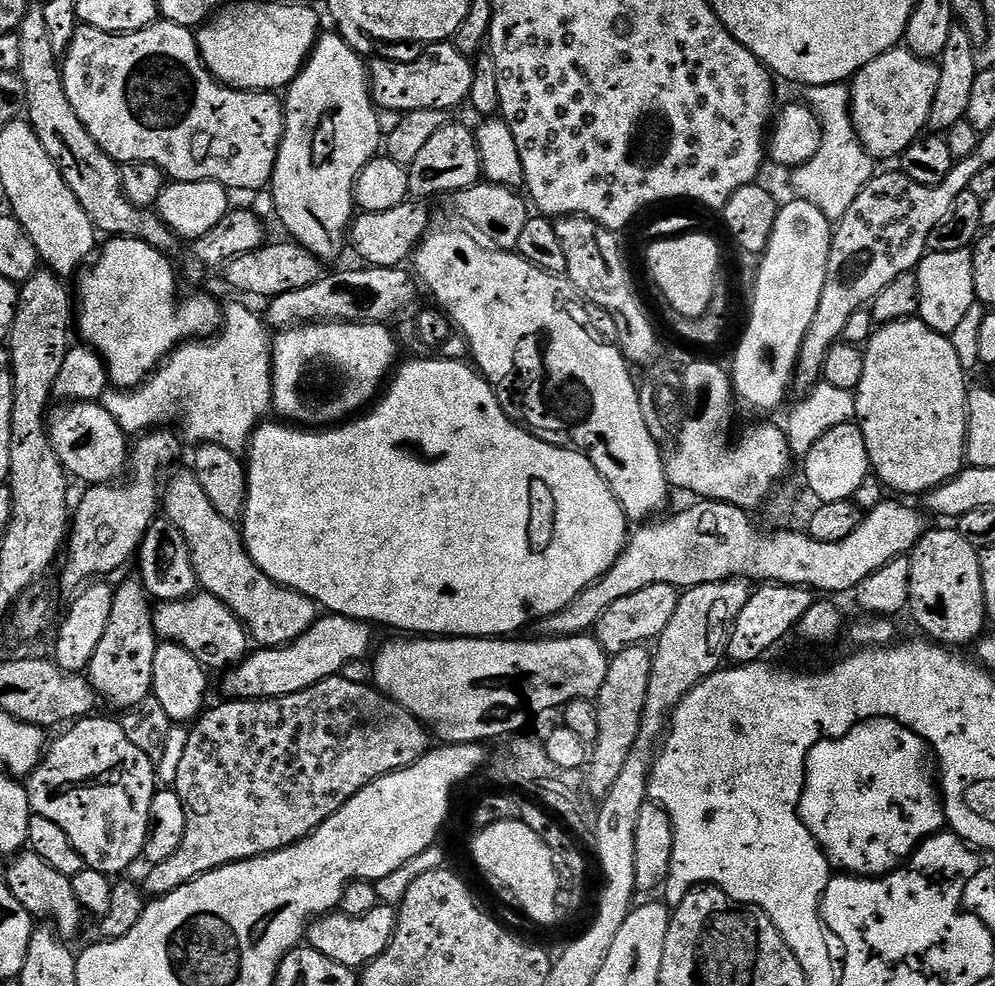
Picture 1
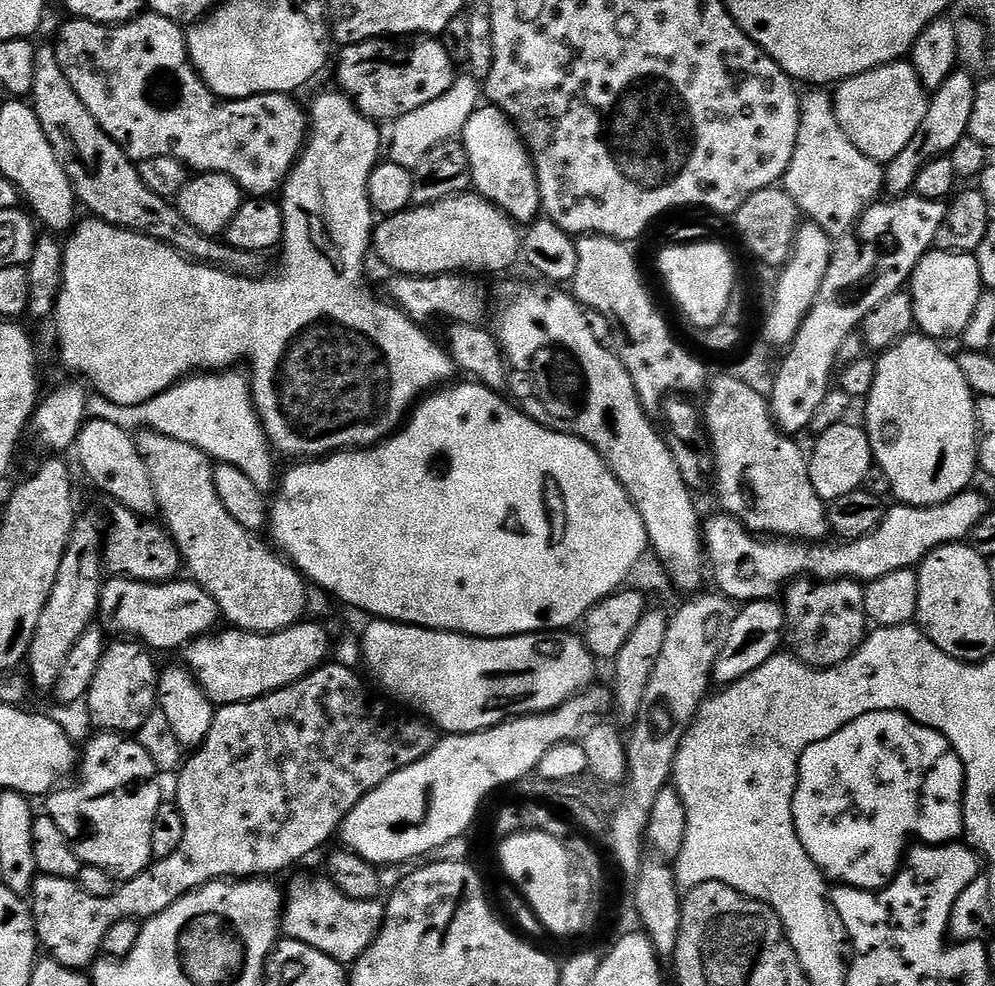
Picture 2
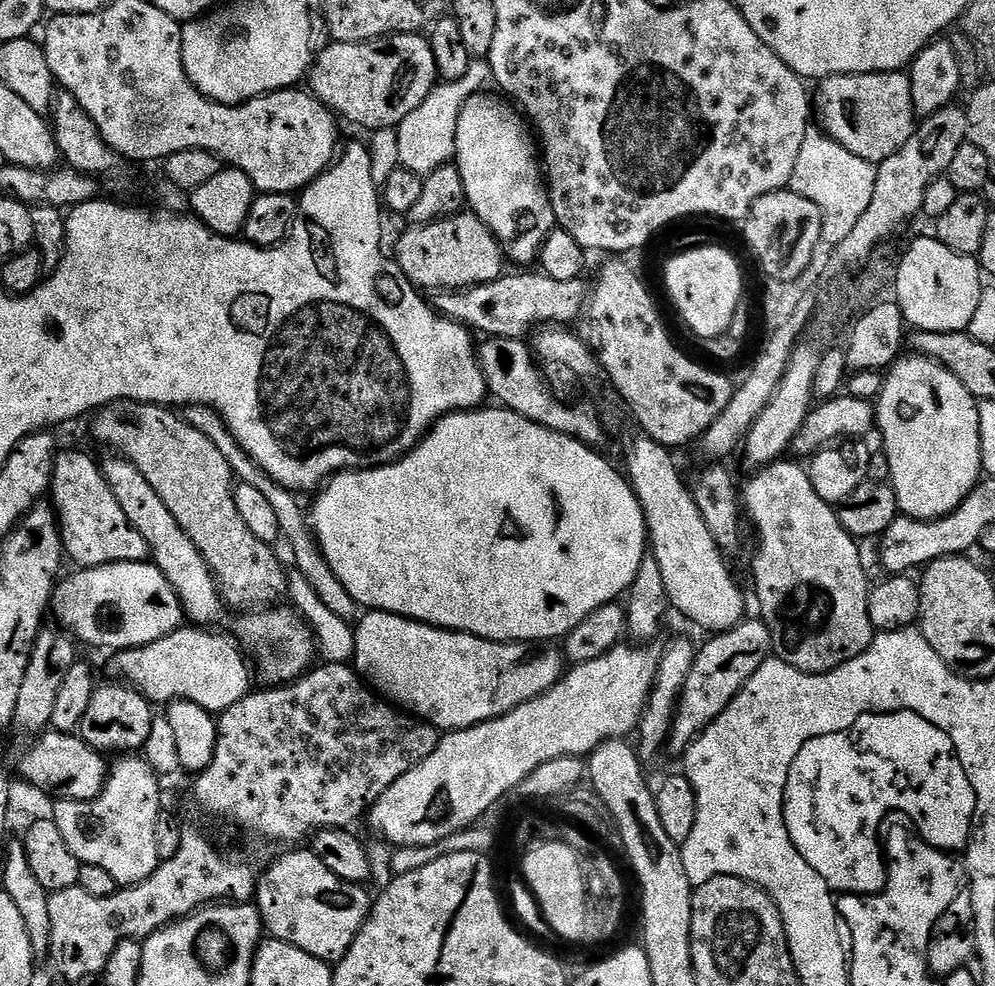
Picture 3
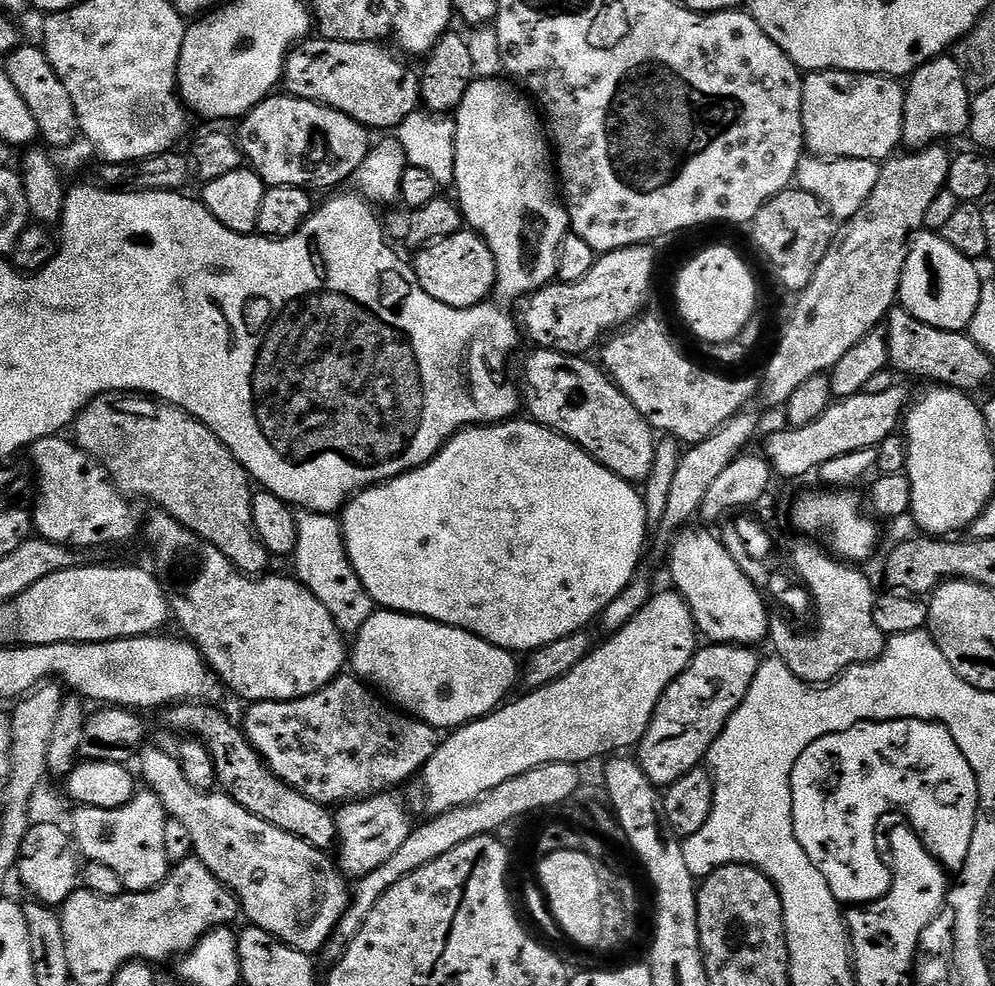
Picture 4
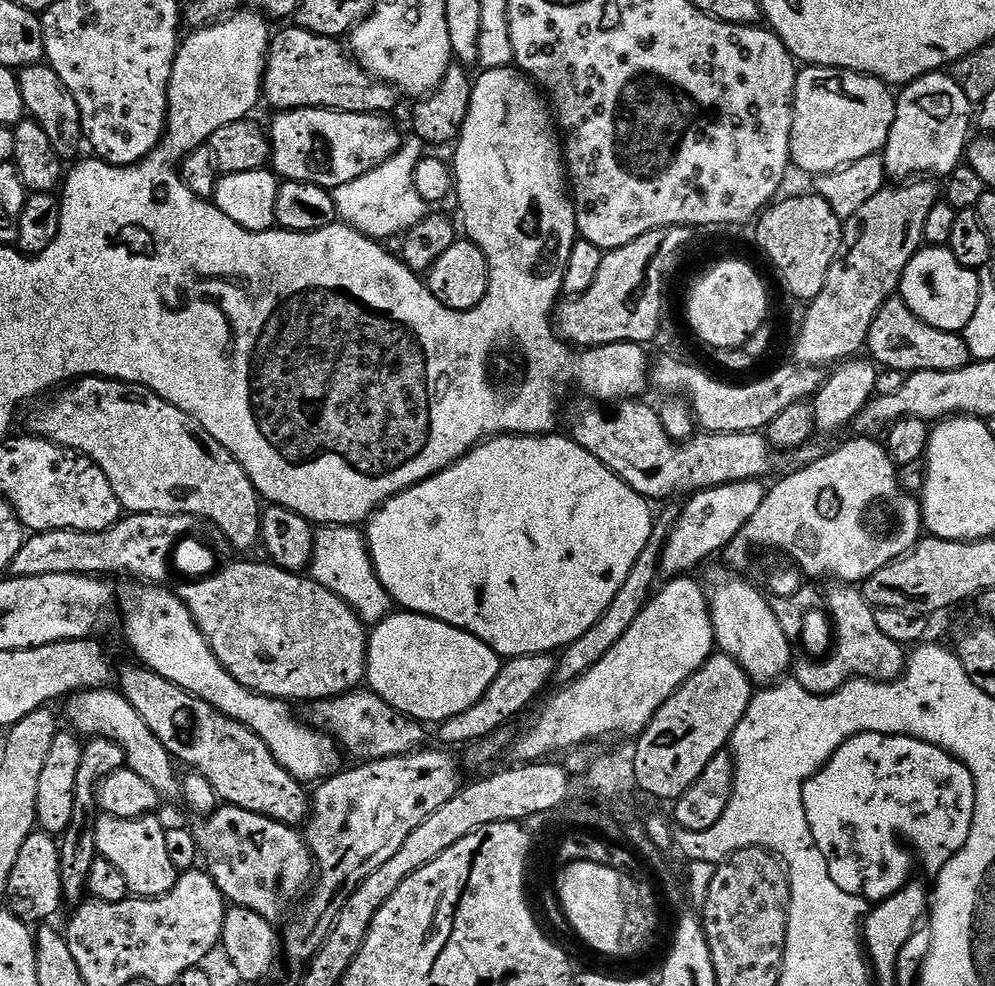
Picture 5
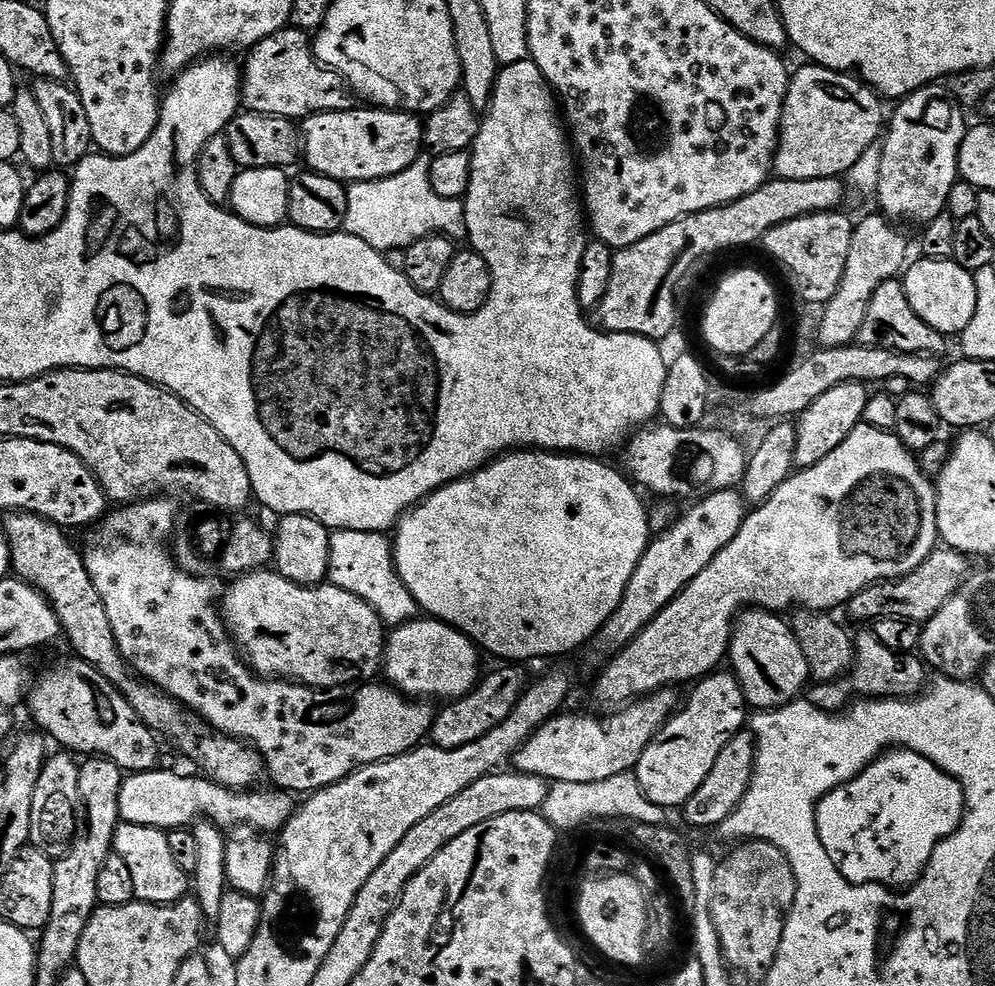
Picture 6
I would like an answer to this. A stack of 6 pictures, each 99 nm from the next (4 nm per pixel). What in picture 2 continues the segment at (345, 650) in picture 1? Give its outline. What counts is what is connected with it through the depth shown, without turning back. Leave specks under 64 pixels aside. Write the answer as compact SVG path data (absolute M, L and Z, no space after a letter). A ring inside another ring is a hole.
M301 622L269 636L228 626L225 632L217 631L191 640L183 649L183 663L213 704L257 700L259 696L268 696L306 678L329 659L330 640L328 644L328 632L320 625L323 623L308 623Z

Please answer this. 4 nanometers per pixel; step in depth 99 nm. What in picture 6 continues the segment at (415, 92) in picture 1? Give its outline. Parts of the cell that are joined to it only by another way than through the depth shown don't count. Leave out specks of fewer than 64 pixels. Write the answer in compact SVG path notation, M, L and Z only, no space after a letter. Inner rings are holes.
M286 27L262 38L247 53L248 61L242 64L242 83L240 85L240 102L245 112L257 112L263 116L277 116L293 122L303 121L320 112L344 112L353 107L354 96L348 84L332 68L326 68L316 58L313 41L309 33L301 28Z

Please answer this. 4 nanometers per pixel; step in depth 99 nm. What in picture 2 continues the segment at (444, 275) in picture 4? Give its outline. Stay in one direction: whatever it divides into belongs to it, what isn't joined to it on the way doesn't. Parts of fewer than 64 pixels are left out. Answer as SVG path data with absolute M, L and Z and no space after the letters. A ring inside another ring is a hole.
M465 194L463 196L451 196L445 200L439 200L433 204L421 204L406 209L404 212L399 212L393 216L385 216L375 225L372 234L372 248L374 256L377 256L386 267L389 268L389 273L399 274L402 276L441 276L447 272L453 274L476 274L472 272L504 272L507 268L512 268L522 256L522 232L517 221L511 220L497 204L487 200L486 197L479 194Z

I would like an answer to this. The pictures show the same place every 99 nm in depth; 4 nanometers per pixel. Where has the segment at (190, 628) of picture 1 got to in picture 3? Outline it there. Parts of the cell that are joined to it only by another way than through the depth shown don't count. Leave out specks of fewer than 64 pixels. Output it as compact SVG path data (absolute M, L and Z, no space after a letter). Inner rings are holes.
M118 562L97 568L81 568L73 573L73 576L65 575L57 583L51 607L54 616L56 612L60 619L59 627L71 633L81 645L93 644L96 648L111 650L141 648L150 642L158 642L158 638L166 638L166 634L178 630L185 623L184 607L174 586L166 582L166 574L151 562Z

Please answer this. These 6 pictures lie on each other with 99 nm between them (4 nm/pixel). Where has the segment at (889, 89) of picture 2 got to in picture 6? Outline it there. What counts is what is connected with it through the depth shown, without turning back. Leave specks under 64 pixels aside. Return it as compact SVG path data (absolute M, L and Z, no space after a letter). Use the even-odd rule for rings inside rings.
M807 66L791 73L788 93L780 119L780 138L774 157L774 172L782 180L809 180L810 178L840 178L851 170L872 143L881 139L886 128L886 112L881 97L869 84L847 72Z

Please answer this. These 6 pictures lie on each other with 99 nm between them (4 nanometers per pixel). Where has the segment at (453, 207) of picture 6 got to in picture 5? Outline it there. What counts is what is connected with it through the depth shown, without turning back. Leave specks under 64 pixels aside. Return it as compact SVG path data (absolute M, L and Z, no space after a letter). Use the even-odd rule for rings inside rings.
M409 135L382 166L362 174L362 178L354 178L354 182L346 182L346 186L331 189L337 217L377 242L388 242L391 236L403 237L430 212L430 205L414 190L414 166L425 154L426 145L417 136Z

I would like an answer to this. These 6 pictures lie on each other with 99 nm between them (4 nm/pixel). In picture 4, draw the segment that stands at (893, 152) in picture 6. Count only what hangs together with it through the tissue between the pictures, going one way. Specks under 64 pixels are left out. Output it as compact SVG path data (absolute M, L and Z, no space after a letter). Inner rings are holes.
M951 55L937 56L926 62L917 72L913 72L906 84L904 94L904 139L909 149L929 148L931 144L947 141L947 136L956 136L968 127L970 115L970 93L962 78L962 70L958 70L958 62Z

